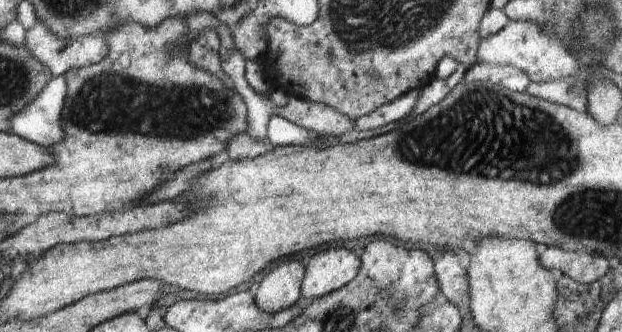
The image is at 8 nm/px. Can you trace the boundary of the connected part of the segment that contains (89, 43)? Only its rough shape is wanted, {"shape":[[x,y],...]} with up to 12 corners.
{"shape":[[39,22],[23,46],[55,77],[101,62],[105,35],[52,35]]}

